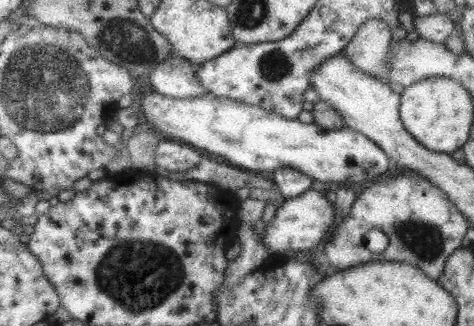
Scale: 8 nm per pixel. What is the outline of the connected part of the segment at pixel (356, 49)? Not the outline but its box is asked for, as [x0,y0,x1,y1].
[344,18,392,82]

